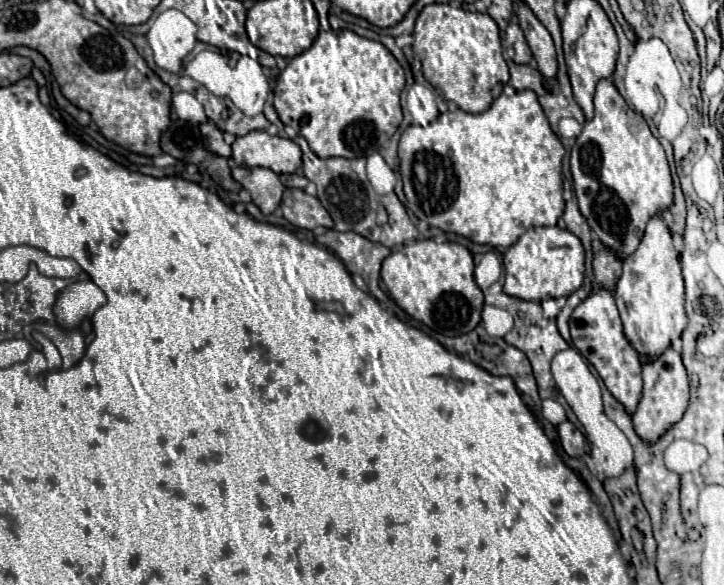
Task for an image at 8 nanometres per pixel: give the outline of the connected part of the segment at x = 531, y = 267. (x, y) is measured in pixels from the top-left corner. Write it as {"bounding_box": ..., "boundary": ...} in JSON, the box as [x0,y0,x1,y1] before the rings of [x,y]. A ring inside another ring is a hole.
{"bounding_box":[502,227,584,301],"boundary":[[[532,227],[532,229],[528,229],[504,253],[502,261],[504,261],[504,269],[506,269],[504,293],[524,299],[524,301],[544,301],[548,297],[564,297],[564,295],[574,293],[584,281],[584,247],[574,233],[570,233],[568,229],[560,229],[560,227]]]}

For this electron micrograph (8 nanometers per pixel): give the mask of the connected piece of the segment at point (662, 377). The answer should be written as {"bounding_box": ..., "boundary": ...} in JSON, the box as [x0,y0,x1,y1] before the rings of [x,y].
{"bounding_box":[632,347,688,441],"boundary":[[[668,347],[660,357],[648,359],[642,363],[642,377],[644,377],[644,391],[642,399],[632,413],[634,429],[644,441],[656,441],[670,425],[680,421],[688,405],[688,377],[678,351]]]}

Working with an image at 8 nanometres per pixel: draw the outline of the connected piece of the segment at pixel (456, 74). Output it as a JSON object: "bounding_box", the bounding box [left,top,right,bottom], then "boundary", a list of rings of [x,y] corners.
{"bounding_box":[414,3,508,113],"boundary":[[[432,3],[422,9],[414,27],[414,53],[420,53],[424,77],[440,87],[444,99],[454,101],[466,113],[482,113],[508,83],[508,65],[502,57],[500,29],[484,13],[464,11],[448,3]]]}

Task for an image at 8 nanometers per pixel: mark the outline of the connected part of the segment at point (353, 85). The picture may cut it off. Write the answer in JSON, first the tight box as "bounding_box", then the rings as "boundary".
{"bounding_box":[274,29,404,157],"boundary":[[[348,29],[320,31],[312,47],[292,57],[274,87],[274,109],[284,125],[296,127],[318,157],[368,157],[380,151],[402,123],[400,93],[404,69],[378,41],[364,39]]]}

